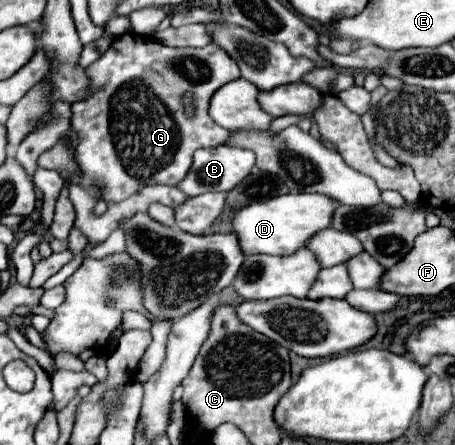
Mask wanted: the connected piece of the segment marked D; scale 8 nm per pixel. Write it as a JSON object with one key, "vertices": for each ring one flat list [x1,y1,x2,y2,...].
{"vertices":[[284,194,244,206,232,220,232,226,240,238,244,254,288,256,290,252,304,248,316,232,328,228,332,224,332,212,336,212,338,206,336,200,328,200,328,196,320,194]]}

